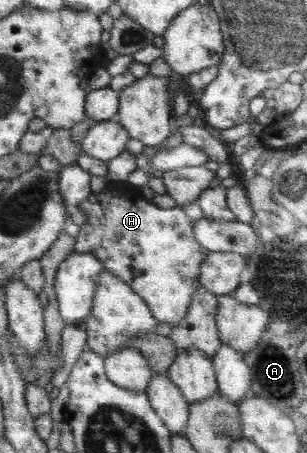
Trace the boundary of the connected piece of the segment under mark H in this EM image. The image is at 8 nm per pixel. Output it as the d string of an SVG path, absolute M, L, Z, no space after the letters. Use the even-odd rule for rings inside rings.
M110 181L99 192L92 192L79 207L86 214L88 221L80 227L76 236L75 252L96 256L107 271L121 278L125 284L129 284L133 291L145 300L161 323L173 327L183 322L189 314L197 290L202 287L201 266L210 250L201 246L196 237L195 223L181 206L159 208L151 200L143 198L139 188L131 183Z

